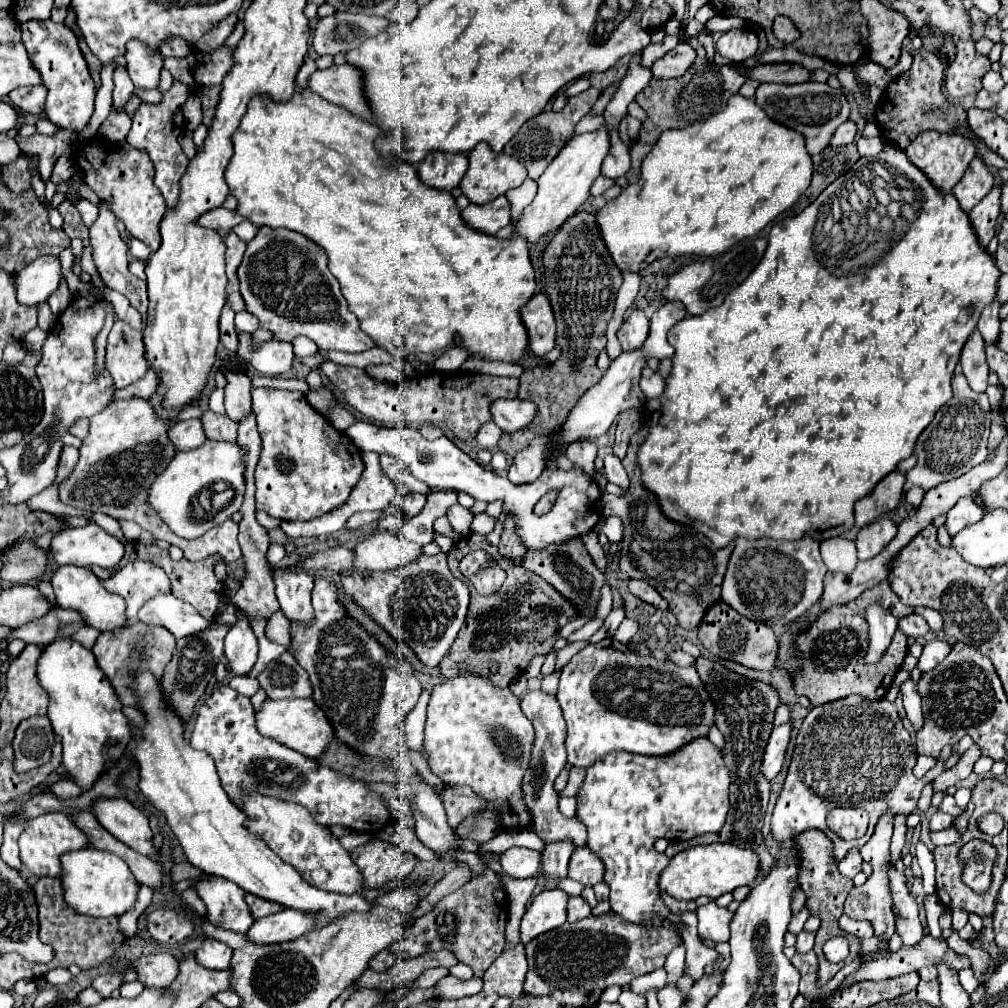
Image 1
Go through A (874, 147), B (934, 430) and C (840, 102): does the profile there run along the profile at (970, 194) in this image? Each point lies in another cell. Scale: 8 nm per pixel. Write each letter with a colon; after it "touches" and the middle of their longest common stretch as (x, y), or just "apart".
A: apart
B: apart
C: apart

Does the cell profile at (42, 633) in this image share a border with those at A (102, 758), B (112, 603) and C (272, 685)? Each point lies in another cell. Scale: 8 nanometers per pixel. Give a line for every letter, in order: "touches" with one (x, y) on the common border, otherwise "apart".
A: touches (56, 636)
B: touches (76, 611)
C: apart

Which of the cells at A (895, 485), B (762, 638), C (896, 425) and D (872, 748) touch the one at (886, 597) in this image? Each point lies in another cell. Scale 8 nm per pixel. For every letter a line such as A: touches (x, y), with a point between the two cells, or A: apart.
A: apart
B: apart
C: apart
D: apart

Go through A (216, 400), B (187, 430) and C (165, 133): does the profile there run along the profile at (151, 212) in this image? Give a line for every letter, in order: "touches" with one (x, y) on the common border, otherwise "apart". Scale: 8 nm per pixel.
A: apart
B: apart
C: touches (153, 168)

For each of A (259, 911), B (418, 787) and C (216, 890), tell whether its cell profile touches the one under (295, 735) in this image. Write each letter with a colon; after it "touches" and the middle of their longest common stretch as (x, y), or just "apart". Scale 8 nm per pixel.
A: apart
B: touches (325, 716)
C: apart

